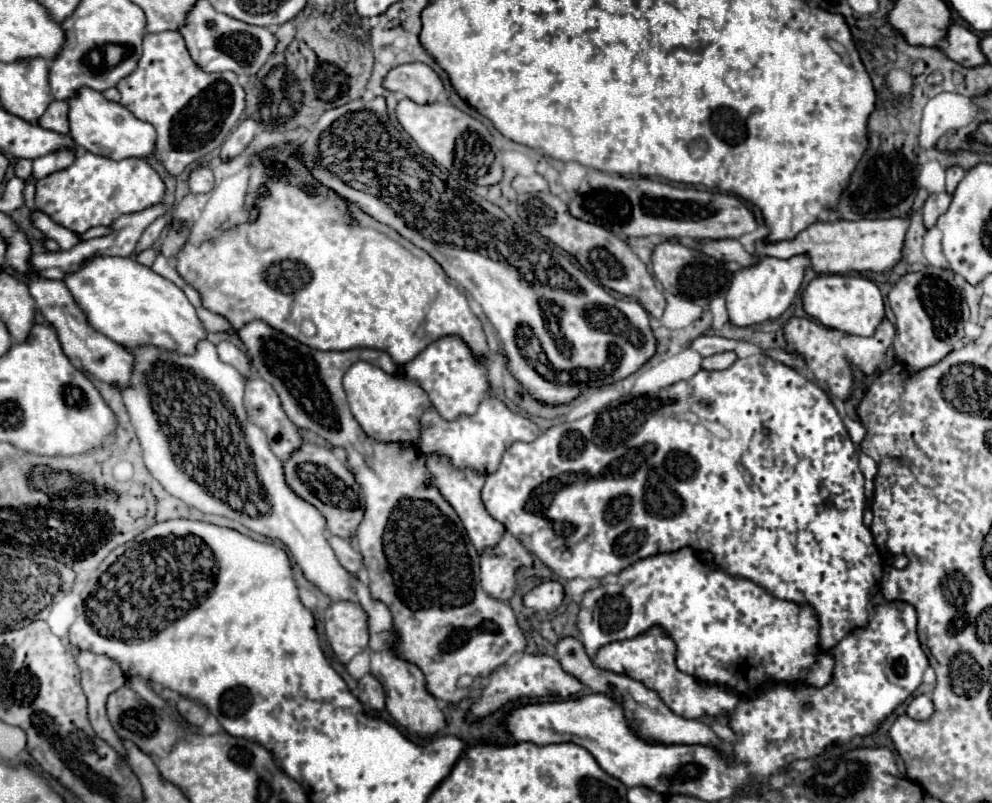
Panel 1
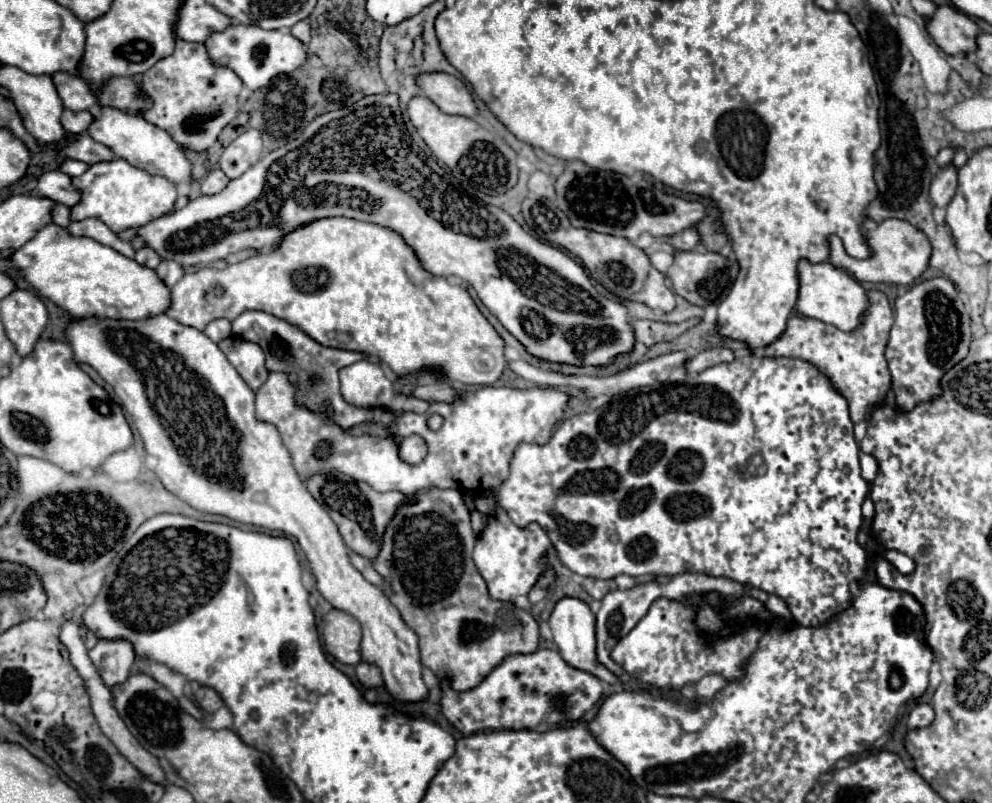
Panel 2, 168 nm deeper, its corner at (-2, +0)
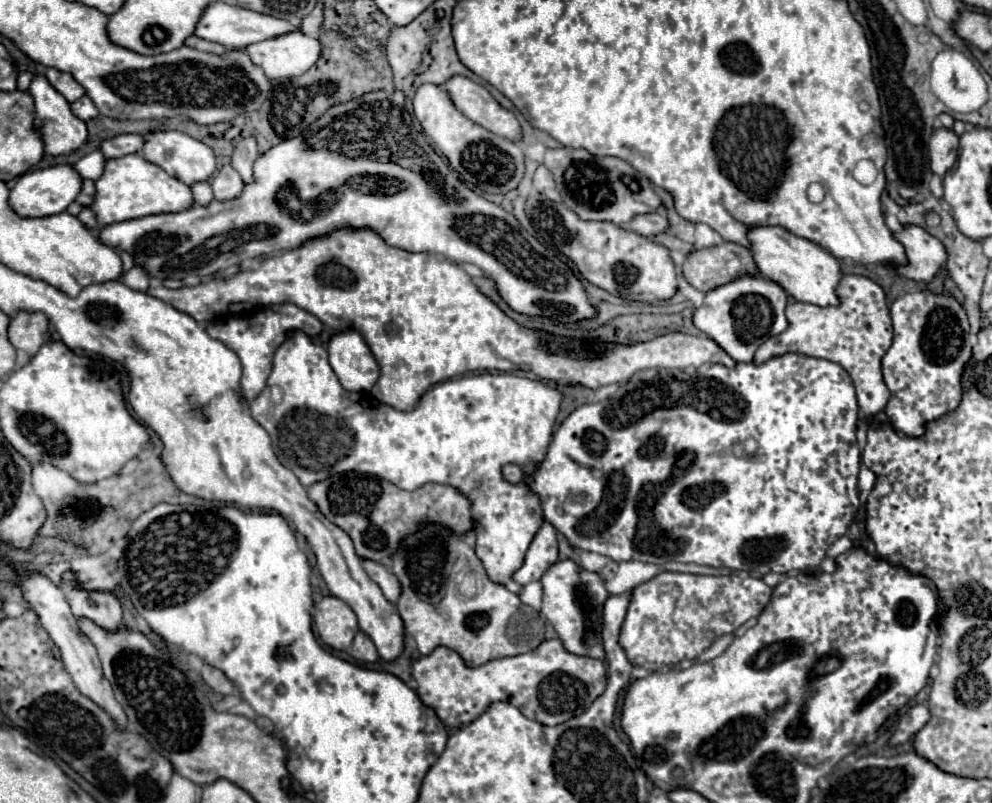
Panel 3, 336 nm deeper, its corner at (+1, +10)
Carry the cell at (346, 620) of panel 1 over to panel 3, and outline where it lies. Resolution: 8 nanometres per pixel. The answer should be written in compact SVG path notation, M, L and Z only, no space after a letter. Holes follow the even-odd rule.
M327 596L317 604L313 620L319 638L335 650L347 650L359 632L355 612L335 596Z

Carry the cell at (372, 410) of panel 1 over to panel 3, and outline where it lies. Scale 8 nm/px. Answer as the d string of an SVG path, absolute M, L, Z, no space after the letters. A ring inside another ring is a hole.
M357 330L335 334L327 346L329 364L349 392L369 392L379 378L379 364Z

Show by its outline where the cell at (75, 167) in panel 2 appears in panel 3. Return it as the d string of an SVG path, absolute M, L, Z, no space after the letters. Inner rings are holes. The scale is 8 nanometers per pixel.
M91 152L91 154L85 154L79 162L73 164L73 168L83 176L83 178L91 178L91 180L97 180L103 172L103 166L105 166L105 156L101 152Z

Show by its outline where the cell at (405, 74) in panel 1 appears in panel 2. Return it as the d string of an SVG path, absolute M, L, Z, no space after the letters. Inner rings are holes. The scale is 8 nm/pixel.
M420 74L418 86L424 96L428 96L442 112L454 116L474 118L478 114L478 106L466 84L450 74Z

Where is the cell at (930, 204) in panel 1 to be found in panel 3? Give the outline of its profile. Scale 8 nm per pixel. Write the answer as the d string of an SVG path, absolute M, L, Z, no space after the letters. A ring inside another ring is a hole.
M945 128L935 130L929 142L931 172L943 178L957 160L957 148L959 148L959 138L955 136L953 130L945 130Z

